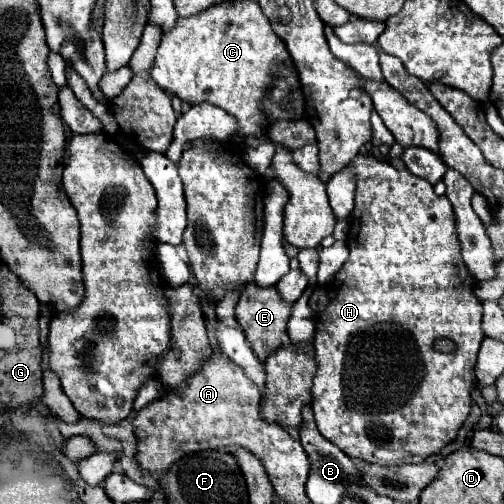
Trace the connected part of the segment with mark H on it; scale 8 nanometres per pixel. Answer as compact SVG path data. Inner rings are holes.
M356 156L350 166L356 174L356 206L350 214L350 232L348 232L348 248L350 256L346 264L336 274L334 282L328 286L328 306L316 314L316 336L314 336L314 358L316 358L316 376L312 384L312 410L318 424L318 430L324 438L344 450L350 458L374 462L374 464L418 464L428 456L438 454L446 444L450 444L464 420L470 414L472 406L472 388L476 384L474 368L480 344L484 340L482 332L482 302L474 294L474 276L468 272L462 256L460 256L460 240L456 236L456 216L452 212L452 204L446 196L436 196L430 182L414 176L408 170L396 170L384 160L376 160L372 156ZM438 340L454 342L454 350L440 352L436 348Z

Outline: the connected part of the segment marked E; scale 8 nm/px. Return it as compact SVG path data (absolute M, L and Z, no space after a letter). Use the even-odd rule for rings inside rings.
M248 282L244 288L242 288L242 294L240 294L240 302L236 306L236 318L238 318L238 324L242 326L254 354L264 362L270 354L274 354L282 344L284 344L284 338L286 338L286 326L288 326L288 320L290 320L290 312L292 312L294 304L288 304L282 300L280 292L276 290L276 286L268 286L268 288L262 288L254 282Z

